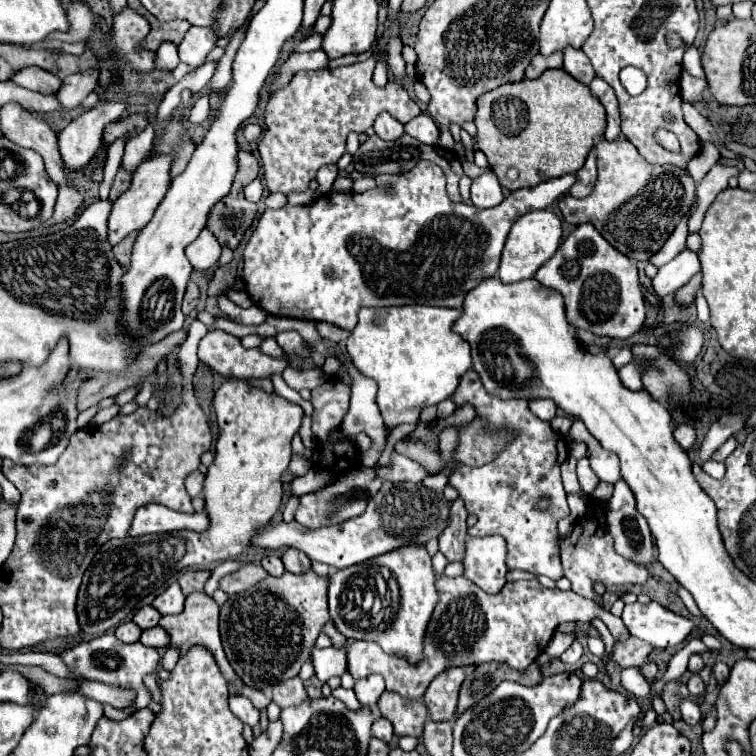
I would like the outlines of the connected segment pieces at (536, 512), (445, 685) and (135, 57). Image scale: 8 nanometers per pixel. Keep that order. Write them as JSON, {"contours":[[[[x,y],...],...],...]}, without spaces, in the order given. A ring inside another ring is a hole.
{"contours":[[[[474,369],[464,373],[458,389],[454,391],[454,403],[460,407],[464,403],[472,403],[480,417],[492,423],[492,429],[514,427],[520,435],[506,445],[506,449],[484,467],[466,467],[456,463],[452,457],[452,449],[458,443],[458,433],[454,427],[448,427],[440,435],[440,449],[446,461],[444,467],[456,465],[458,469],[450,475],[450,485],[458,489],[460,497],[466,503],[466,511],[478,517],[478,523],[468,531],[472,537],[480,535],[502,535],[508,543],[508,567],[530,571],[534,575],[546,575],[558,581],[564,571],[560,563],[558,551],[558,519],[570,515],[566,503],[566,491],[560,479],[560,463],[568,457],[566,441],[560,437],[550,423],[538,419],[528,409],[528,401],[524,399],[496,399],[484,391],[480,377]],[[540,499],[548,499],[548,507],[538,507]]],[[[448,667],[428,685],[424,701],[430,711],[432,721],[452,721],[458,703],[458,691],[472,667]]],[[[124,7],[124,11],[114,15],[114,25],[112,25],[114,53],[120,59],[132,63],[134,69],[144,73],[154,69],[154,59],[156,59],[156,53],[138,47],[142,39],[148,35],[148,31],[150,31],[148,21],[130,7]]]]}

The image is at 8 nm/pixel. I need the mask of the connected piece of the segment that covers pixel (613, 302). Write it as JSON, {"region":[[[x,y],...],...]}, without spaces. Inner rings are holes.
{"region":[[[578,225],[536,273],[536,281],[564,297],[566,319],[576,329],[586,329],[598,337],[628,339],[642,329],[646,307],[634,261],[616,251],[590,225]]]}

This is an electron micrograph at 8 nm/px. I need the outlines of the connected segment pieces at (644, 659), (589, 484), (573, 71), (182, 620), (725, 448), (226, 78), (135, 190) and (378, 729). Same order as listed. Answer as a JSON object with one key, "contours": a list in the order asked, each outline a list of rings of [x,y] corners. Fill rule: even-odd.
{"contours":[[[[628,637],[626,641],[614,643],[614,661],[620,667],[636,667],[648,681],[654,681],[657,677],[657,665],[650,659],[652,651],[656,651],[656,647],[652,647],[650,643]]],[[[586,457],[578,461],[576,473],[578,473],[578,483],[580,483],[582,491],[584,491],[586,495],[590,495],[590,493],[596,489],[596,485],[598,485],[598,477],[596,477],[596,473],[592,471],[592,467],[590,467],[590,463],[588,463]]],[[[572,47],[564,49],[564,71],[584,85],[590,85],[590,81],[594,79],[592,65],[588,63],[582,49],[572,49]]],[[[200,591],[200,593],[188,595],[184,611],[180,615],[164,615],[160,619],[160,625],[170,635],[170,645],[176,645],[176,647],[180,647],[180,651],[186,651],[190,645],[202,643],[202,645],[206,645],[214,653],[216,663],[218,663],[218,667],[220,667],[220,671],[222,671],[224,677],[230,677],[230,673],[234,673],[234,669],[230,667],[230,663],[228,663],[228,659],[224,655],[222,643],[220,643],[220,633],[218,633],[218,605],[206,593]]],[[[730,437],[724,445],[720,445],[720,447],[716,449],[716,455],[712,455],[712,459],[714,459],[714,461],[724,461],[724,459],[726,459],[734,449],[736,449],[736,445],[738,445],[736,439]]],[[[240,27],[232,35],[232,39],[228,41],[228,45],[224,47],[224,55],[218,59],[216,71],[214,71],[214,75],[212,75],[210,83],[208,83],[208,91],[210,93],[222,93],[230,85],[230,81],[232,81],[232,61],[234,61],[234,55],[236,55],[240,43],[244,41],[244,33],[246,33],[246,29]]],[[[162,155],[162,157],[156,157],[156,159],[144,161],[136,169],[136,175],[132,179],[130,189],[112,203],[112,211],[110,211],[110,217],[108,217],[108,239],[110,239],[112,245],[118,245],[128,233],[140,231],[152,219],[156,207],[160,205],[160,201],[164,199],[164,195],[170,187],[170,163],[172,163],[172,157]]],[[[380,717],[380,719],[374,721],[374,725],[372,725],[372,733],[374,733],[374,737],[378,737],[378,739],[382,739],[382,741],[386,741],[386,743],[390,743],[392,737],[394,737],[392,723],[390,723],[388,719],[384,719],[384,717]]]]}

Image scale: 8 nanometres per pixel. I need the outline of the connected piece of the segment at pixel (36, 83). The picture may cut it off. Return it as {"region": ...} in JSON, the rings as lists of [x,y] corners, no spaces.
{"region":[[[24,67],[12,77],[12,81],[24,89],[38,91],[44,95],[56,95],[62,83],[58,75],[52,75],[50,71],[44,71],[40,67]]]}

